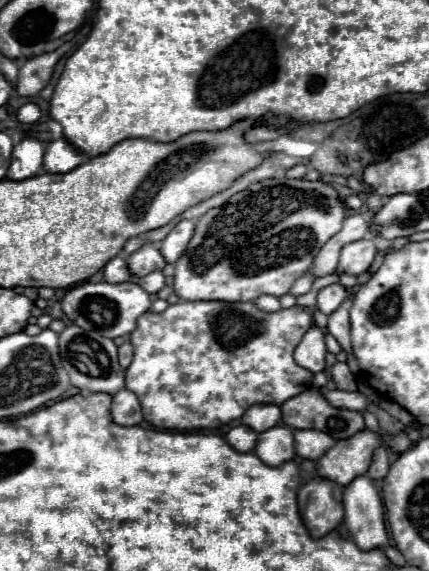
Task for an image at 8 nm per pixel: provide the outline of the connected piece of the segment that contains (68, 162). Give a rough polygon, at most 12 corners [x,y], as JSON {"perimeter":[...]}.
{"perimeter":[[60,138],[46,146],[44,170],[66,174],[88,156]]}

